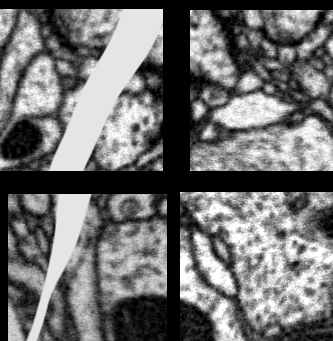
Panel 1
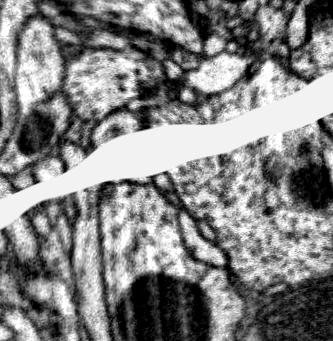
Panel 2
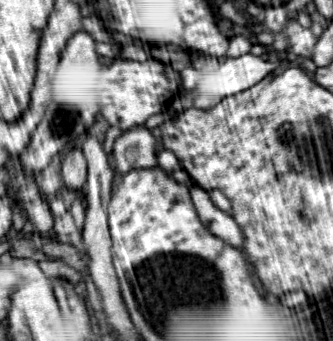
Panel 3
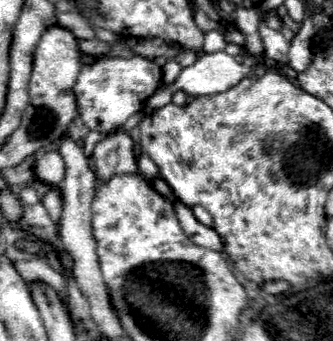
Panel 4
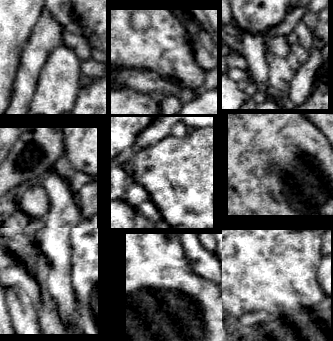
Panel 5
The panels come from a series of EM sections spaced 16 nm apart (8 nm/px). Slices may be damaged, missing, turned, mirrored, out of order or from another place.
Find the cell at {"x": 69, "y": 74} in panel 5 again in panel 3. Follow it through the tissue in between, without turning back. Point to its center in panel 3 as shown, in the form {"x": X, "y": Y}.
{"x": 75, "y": 106}

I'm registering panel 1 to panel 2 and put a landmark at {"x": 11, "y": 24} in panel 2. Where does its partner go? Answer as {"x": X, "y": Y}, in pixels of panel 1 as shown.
{"x": 18, "y": 58}

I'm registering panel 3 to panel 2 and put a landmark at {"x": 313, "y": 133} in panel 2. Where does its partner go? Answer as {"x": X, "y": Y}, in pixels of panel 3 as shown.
{"x": 330, "y": 110}

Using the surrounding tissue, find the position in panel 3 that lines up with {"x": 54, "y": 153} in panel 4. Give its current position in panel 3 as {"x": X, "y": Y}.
{"x": 78, "y": 149}

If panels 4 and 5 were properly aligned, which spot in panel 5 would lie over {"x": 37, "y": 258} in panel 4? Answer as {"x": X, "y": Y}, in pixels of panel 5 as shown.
{"x": 16, "y": 265}

